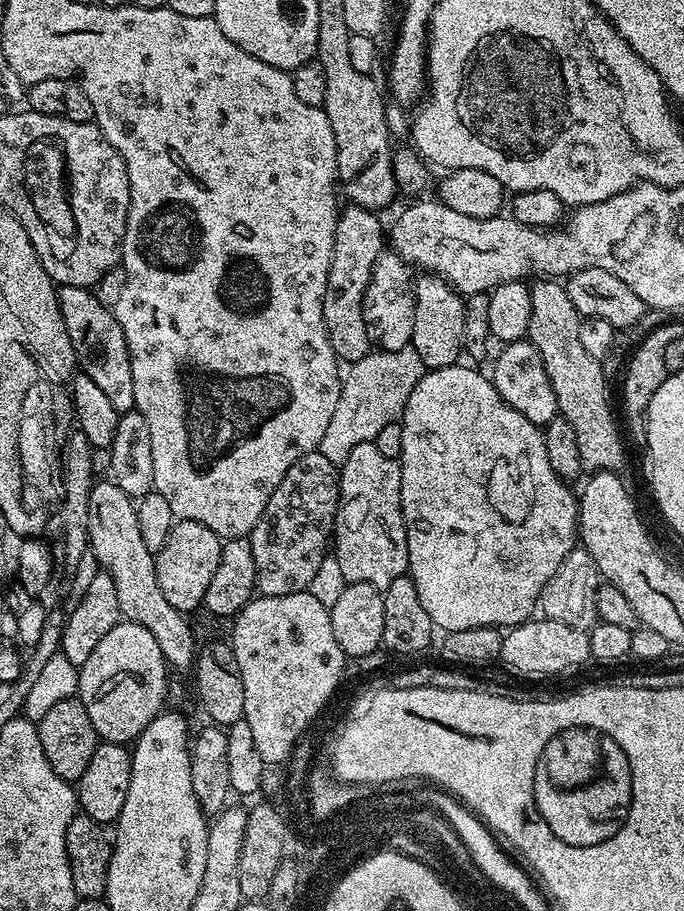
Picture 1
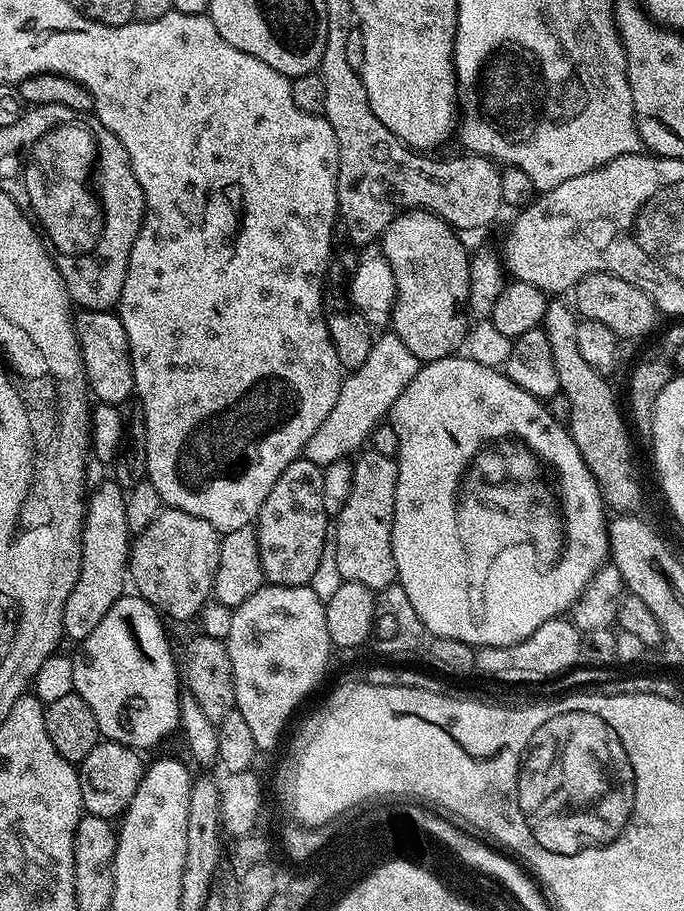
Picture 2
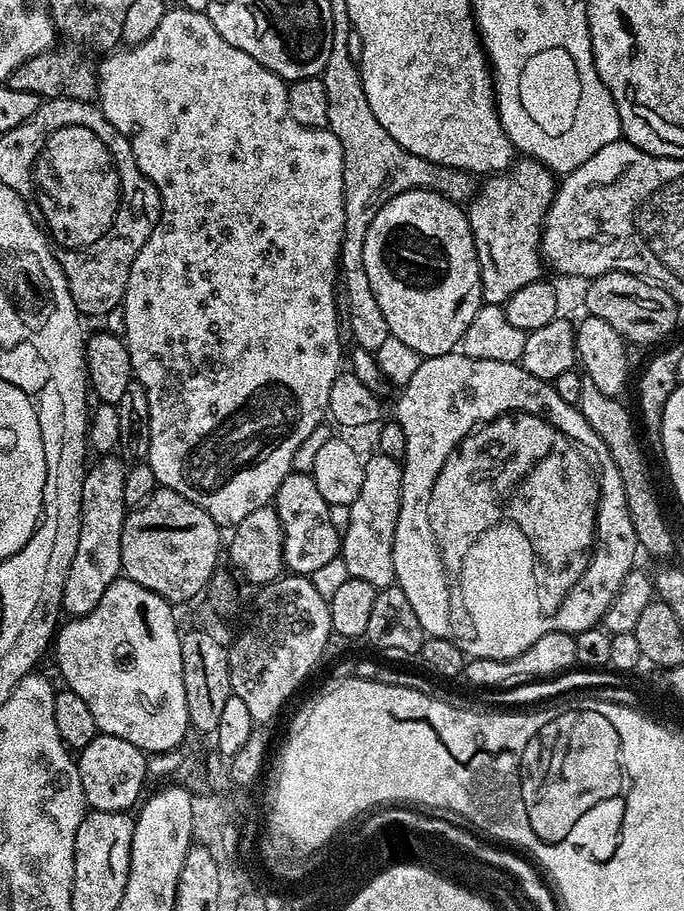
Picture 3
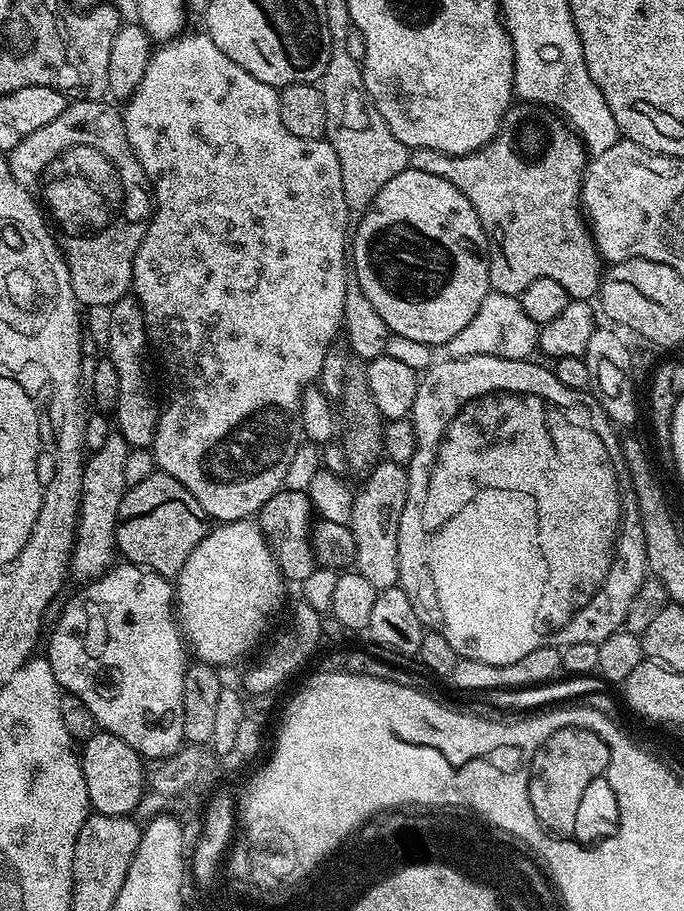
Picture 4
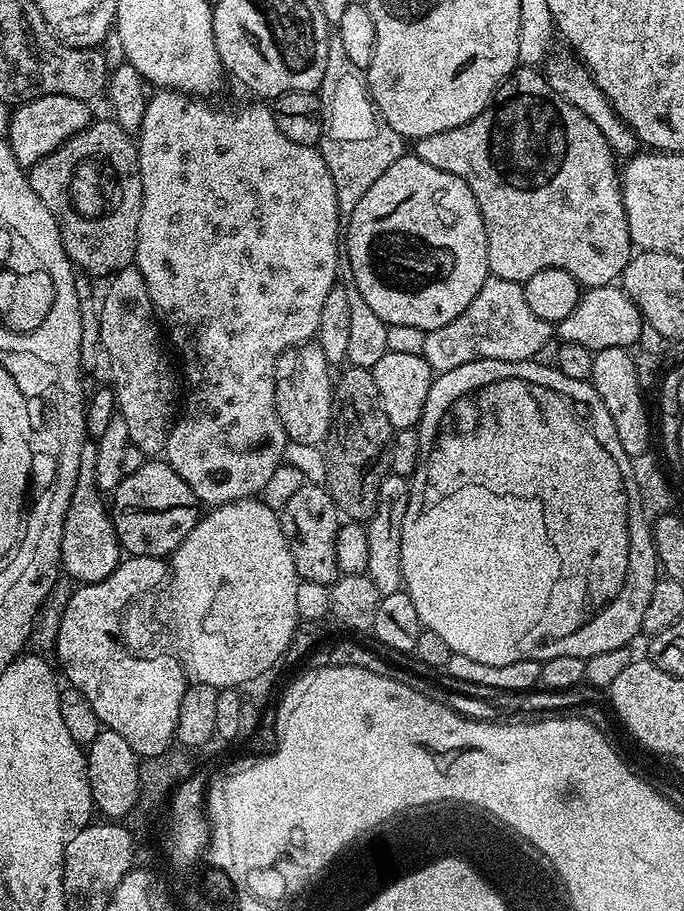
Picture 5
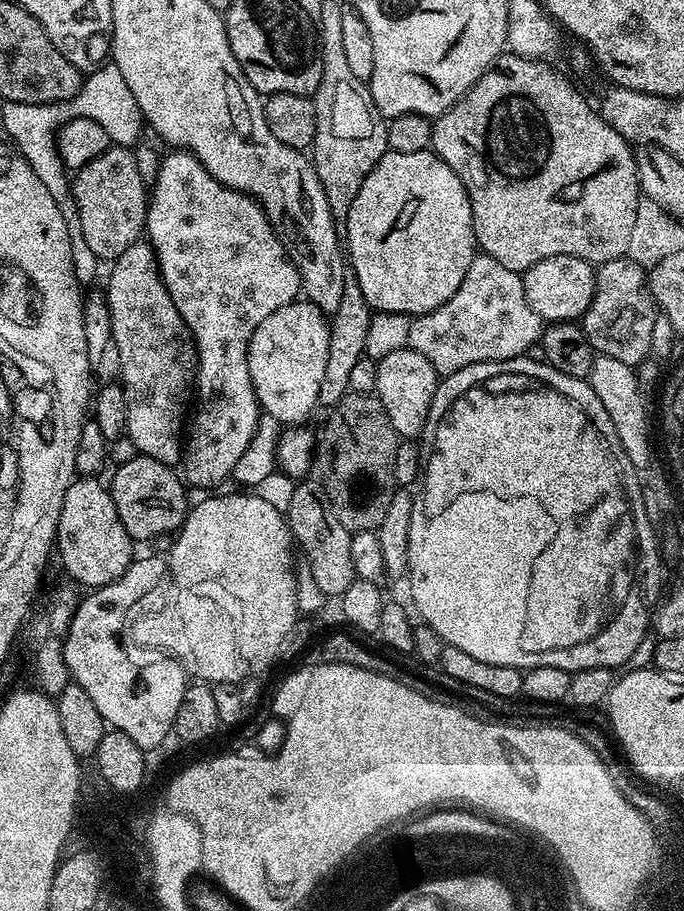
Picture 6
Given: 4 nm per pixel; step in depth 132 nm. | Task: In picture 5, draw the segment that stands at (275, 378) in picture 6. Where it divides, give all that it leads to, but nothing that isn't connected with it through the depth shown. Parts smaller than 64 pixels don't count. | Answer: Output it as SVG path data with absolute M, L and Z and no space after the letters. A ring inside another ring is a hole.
M317 343L296 345L280 356L276 367L275 409L278 410L279 420L283 424L288 437L293 442L308 445L321 445L331 431L334 415L334 380L330 378L331 365Z

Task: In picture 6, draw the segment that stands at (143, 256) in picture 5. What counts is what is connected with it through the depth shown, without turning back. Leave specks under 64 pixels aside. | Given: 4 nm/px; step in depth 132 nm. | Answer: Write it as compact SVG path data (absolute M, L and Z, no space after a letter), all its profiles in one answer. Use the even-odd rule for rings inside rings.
M187 150L169 151L169 156L165 155L160 162L160 169L156 171L156 179L151 181L150 195L148 198L148 217L144 220L146 229L147 243L152 245L156 251L156 261L160 267L162 274L162 282L166 286L166 290L170 294L170 298L174 302L174 306L178 306L178 314L182 314L182 322L186 322L188 332L192 336L192 342L196 345L196 362L197 369L194 373L194 396L200 399L200 405L196 408L196 417L191 417L190 427L186 432L186 443L182 448L182 476L189 485L192 484L196 488L214 488L216 490L220 483L231 477L234 470L234 464L238 462L238 458L246 453L246 448L250 446L260 427L260 418L262 419L262 409L256 400L254 386L251 384L250 370L247 366L248 343L254 330L258 329L266 318L270 317L276 310L281 310L284 306L295 301L301 295L300 287L300 271L294 266L294 262L284 252L282 242L276 236L276 231L270 226L270 222L266 218L264 209L261 208L257 200L244 192L236 192L232 188L227 188L222 182L218 182L208 173L202 166L202 162L198 162L198 158Z

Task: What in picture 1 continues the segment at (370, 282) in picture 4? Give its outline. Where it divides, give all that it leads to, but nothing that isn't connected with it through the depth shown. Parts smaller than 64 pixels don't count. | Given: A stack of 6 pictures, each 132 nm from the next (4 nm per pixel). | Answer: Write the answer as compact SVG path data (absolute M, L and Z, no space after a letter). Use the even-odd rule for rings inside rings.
M431 274L417 275L414 291L416 309L413 310L411 347L418 350L418 358L422 358L425 369L445 368L457 363L462 356L465 301L451 284Z

